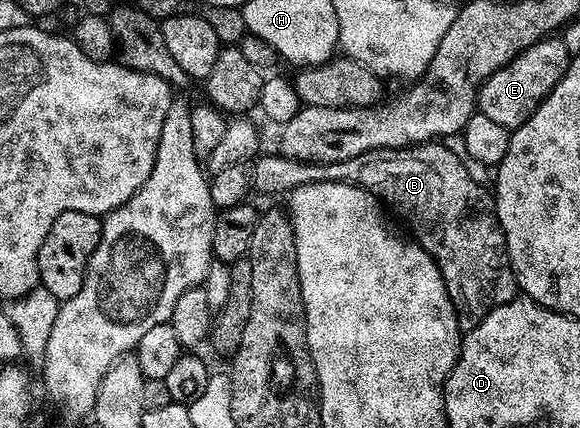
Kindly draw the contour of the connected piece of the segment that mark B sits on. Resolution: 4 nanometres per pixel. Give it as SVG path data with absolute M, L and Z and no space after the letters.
M427 142L420 146L407 146L404 150L372 150L366 154L351 156L351 160L338 162L300 162L280 152L265 152L252 163L251 186L256 193L258 190L261 194L288 196L295 188L307 184L346 182L371 192L390 211L398 210L405 217L406 224L413 229L412 237L435 260L443 276L443 284L458 312L457 327L464 332L479 325L486 314L499 308L499 304L507 304L518 297L519 291L513 265L509 262L509 253L505 247L505 233L499 224L497 203L490 187L485 184L480 186L473 179L472 172L468 170L470 167L463 161L462 155L452 154L445 146L448 145Z

